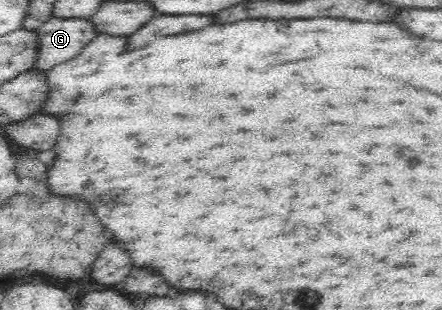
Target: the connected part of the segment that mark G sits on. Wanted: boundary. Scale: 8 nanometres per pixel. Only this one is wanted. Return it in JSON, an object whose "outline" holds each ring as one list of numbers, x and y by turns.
{"outline":[[51,17,36,30,40,45,34,68,44,71,75,58,99,34,91,19]]}

